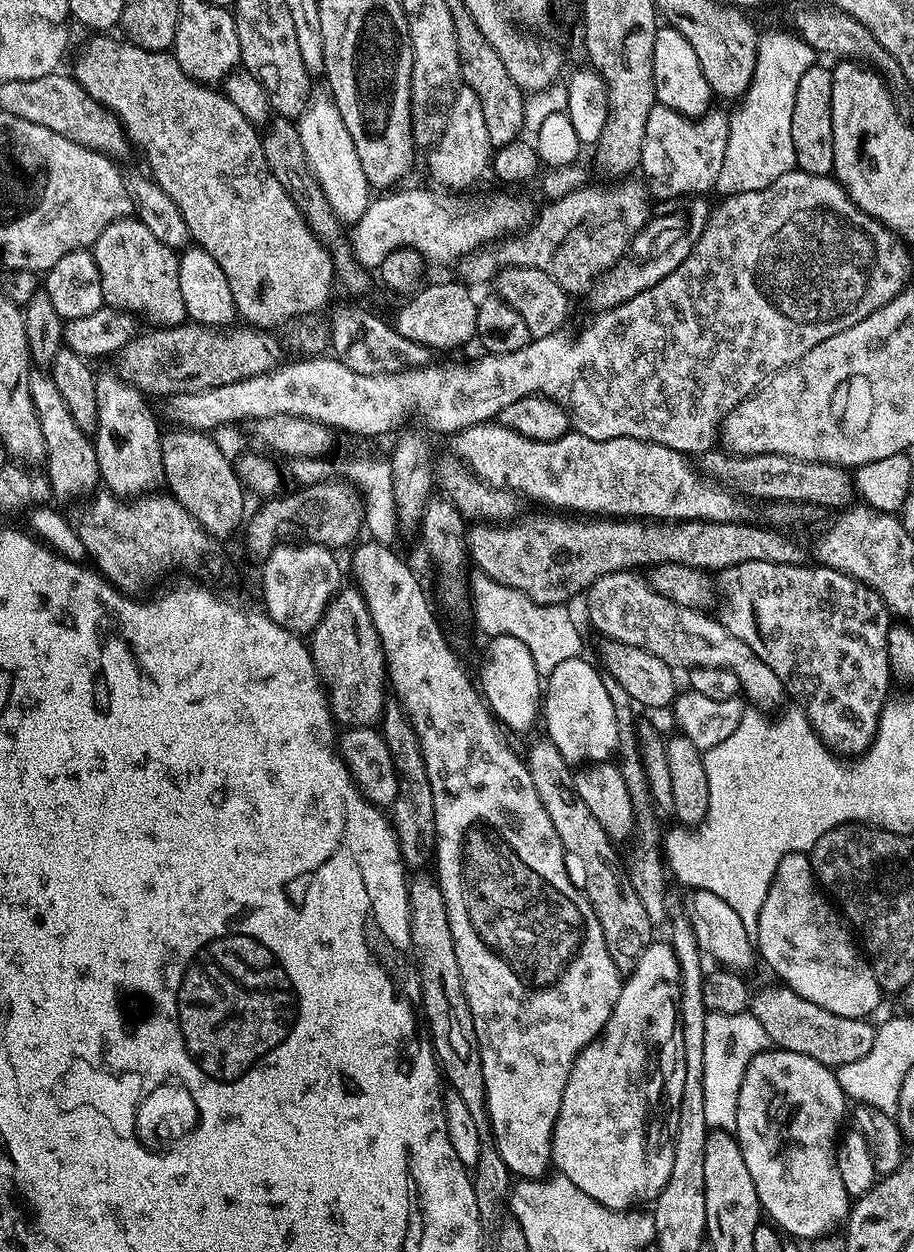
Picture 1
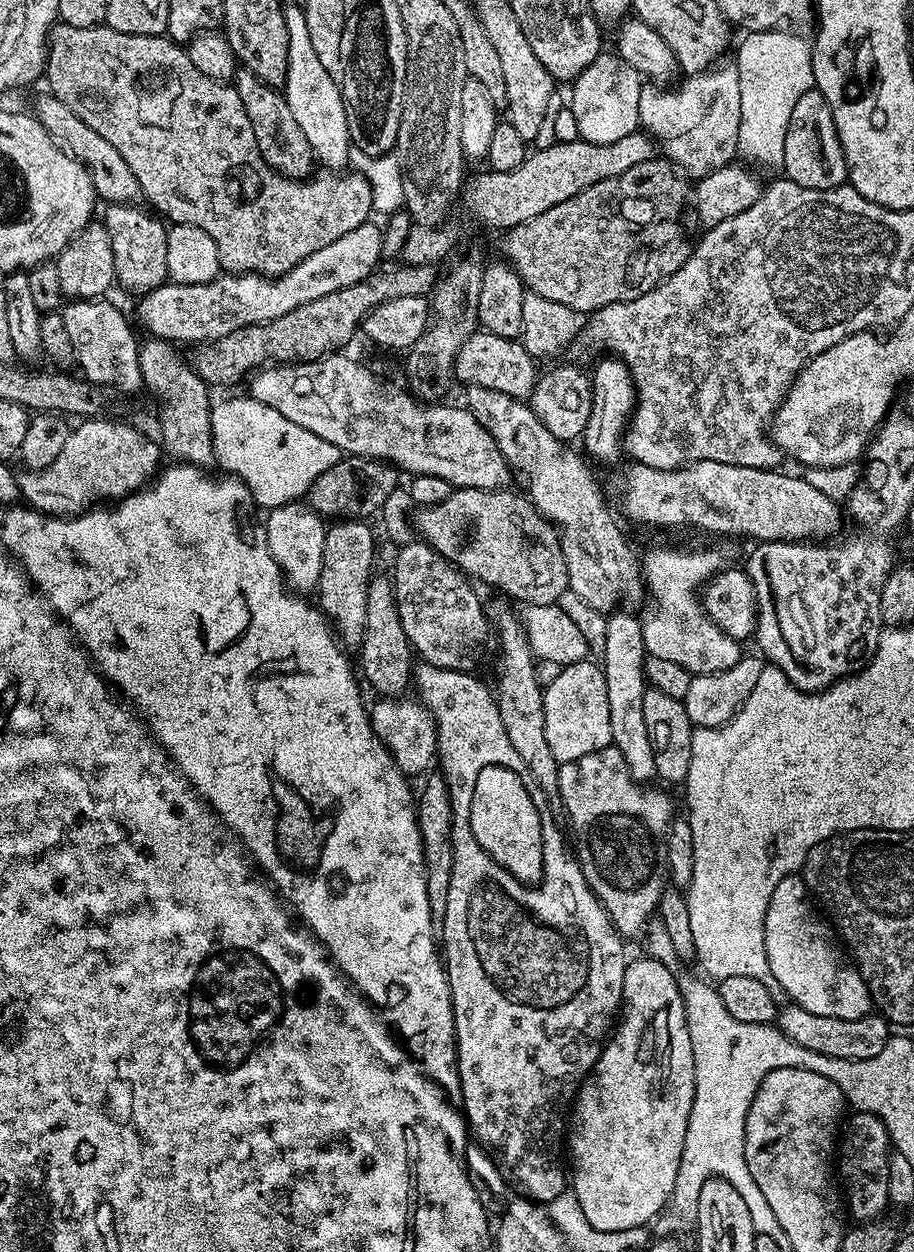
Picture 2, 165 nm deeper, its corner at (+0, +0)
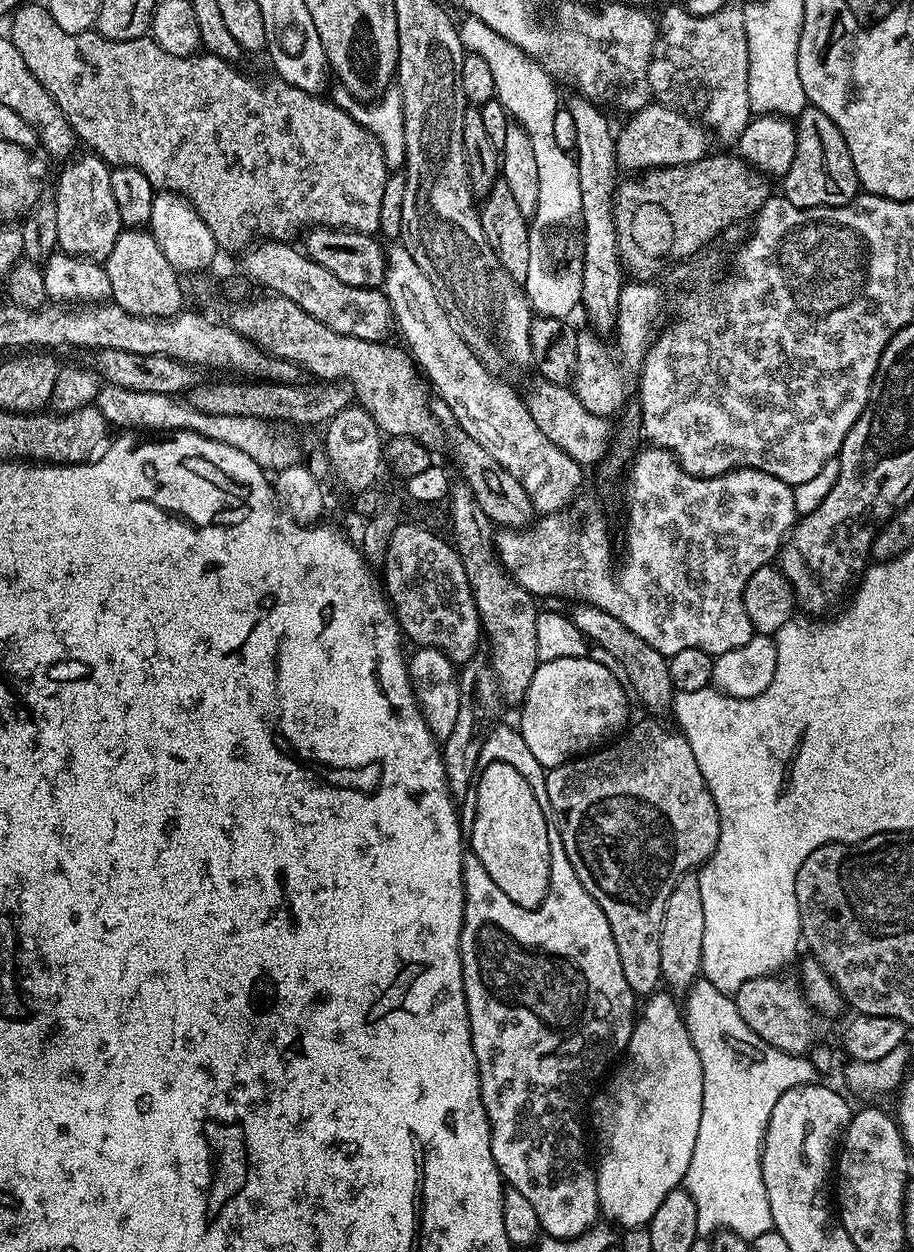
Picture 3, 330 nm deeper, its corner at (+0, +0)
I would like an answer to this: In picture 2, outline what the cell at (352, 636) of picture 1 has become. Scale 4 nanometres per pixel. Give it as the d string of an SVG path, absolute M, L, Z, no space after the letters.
M340 518L333 524L336 525L326 531L322 550L318 604L339 639L349 649L356 650L361 647L366 630L367 588L374 575L372 563L376 560L376 536L368 522L360 518Z

